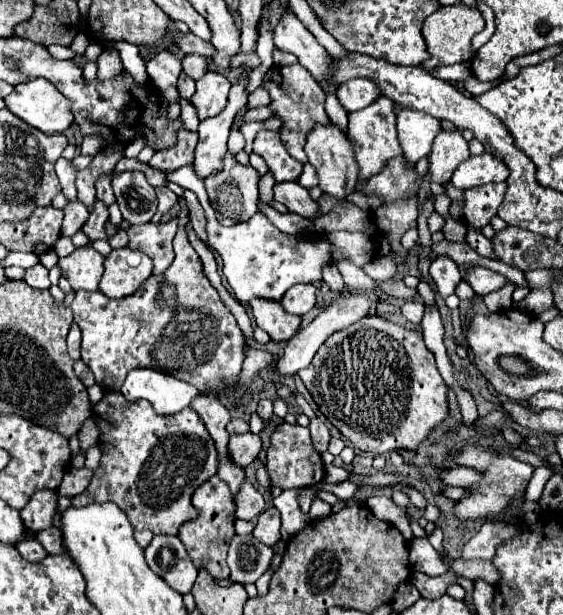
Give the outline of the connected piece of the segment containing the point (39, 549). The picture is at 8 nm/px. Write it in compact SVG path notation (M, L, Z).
M31 539L31 541L23 541L23 545L17 547L17 551L27 559L27 561L43 561L47 557L47 551L43 549L43 545L37 541L37 539Z

